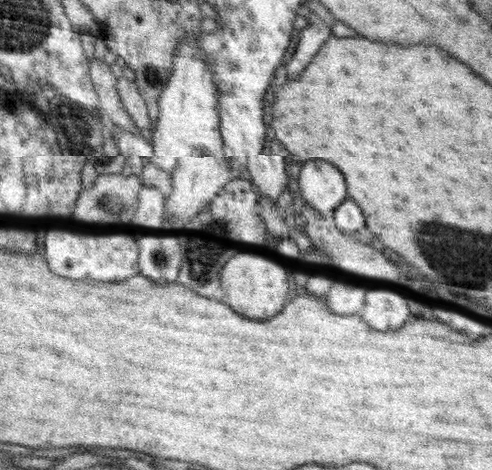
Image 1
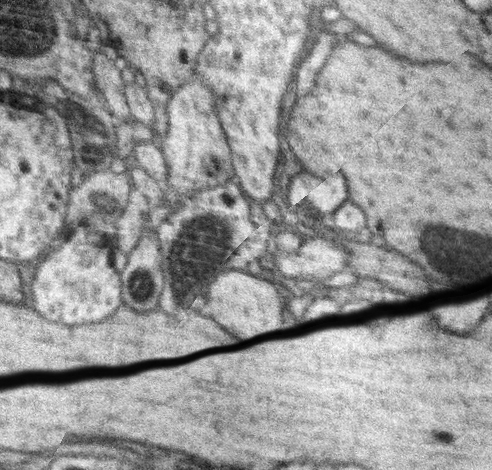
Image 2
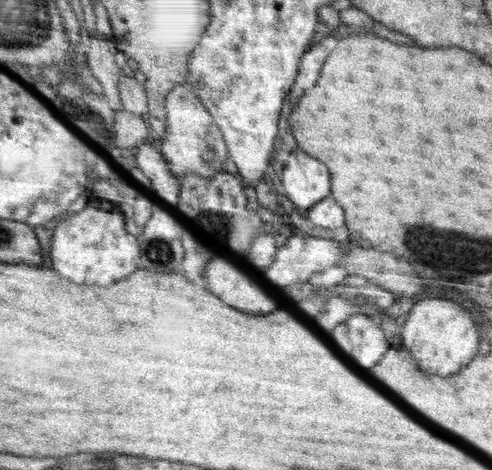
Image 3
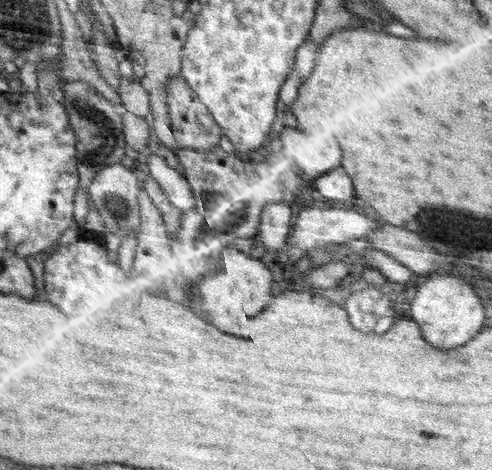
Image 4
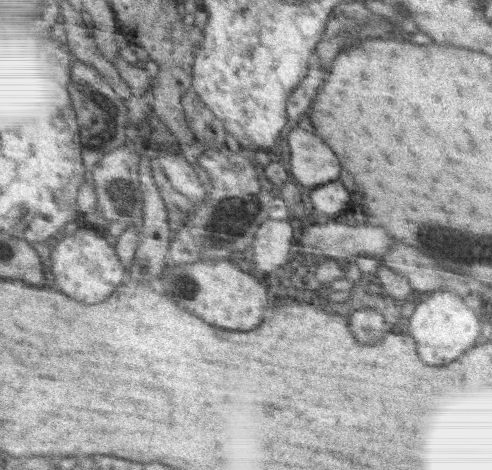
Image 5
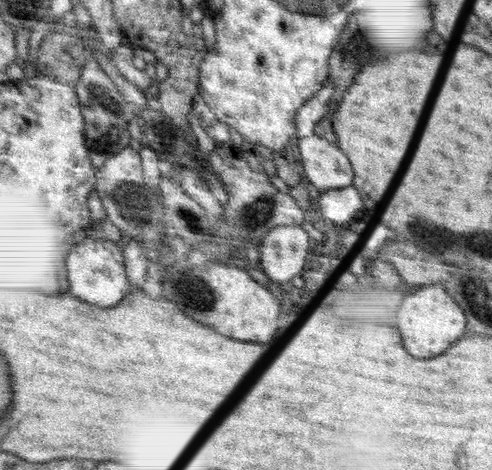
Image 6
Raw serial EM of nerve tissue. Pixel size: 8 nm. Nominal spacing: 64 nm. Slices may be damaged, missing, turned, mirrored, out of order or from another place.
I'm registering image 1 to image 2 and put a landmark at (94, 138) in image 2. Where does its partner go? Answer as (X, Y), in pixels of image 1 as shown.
(84, 138)

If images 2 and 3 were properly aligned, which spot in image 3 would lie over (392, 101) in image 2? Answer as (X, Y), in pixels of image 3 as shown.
(392, 86)

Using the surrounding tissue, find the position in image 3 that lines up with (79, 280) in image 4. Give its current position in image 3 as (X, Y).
(93, 248)

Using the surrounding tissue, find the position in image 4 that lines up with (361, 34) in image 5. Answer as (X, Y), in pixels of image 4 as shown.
(350, 27)

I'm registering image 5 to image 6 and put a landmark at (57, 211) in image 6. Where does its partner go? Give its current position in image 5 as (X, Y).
(52, 208)

